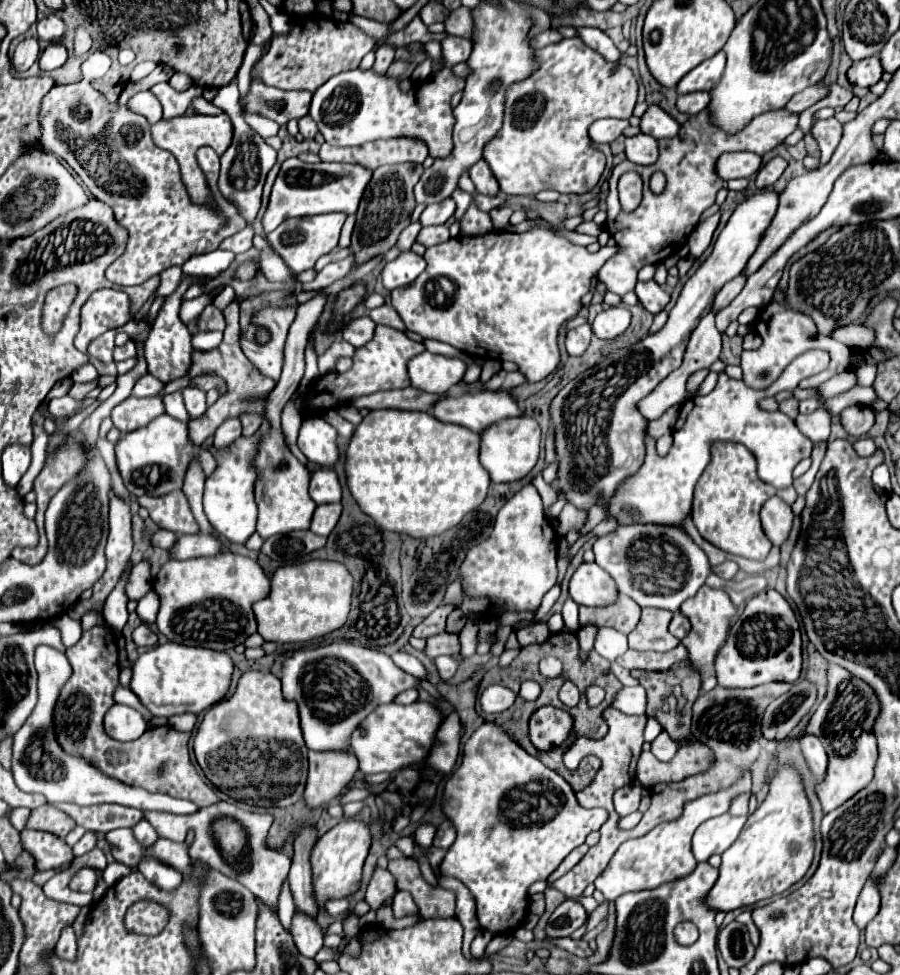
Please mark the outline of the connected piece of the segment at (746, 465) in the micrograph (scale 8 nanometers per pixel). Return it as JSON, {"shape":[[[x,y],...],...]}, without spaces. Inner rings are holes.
{"shape":[[[714,442],[712,460],[694,488],[692,518],[702,538],[706,538],[710,544],[742,558],[764,560],[772,544],[758,524],[758,512],[774,494],[774,486],[758,480],[756,459],[744,444]]]}

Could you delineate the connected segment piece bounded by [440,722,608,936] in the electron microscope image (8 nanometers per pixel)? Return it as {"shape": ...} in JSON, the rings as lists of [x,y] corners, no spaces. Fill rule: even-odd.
{"shape":[[[484,722],[468,738],[460,768],[444,784],[442,810],[456,828],[456,842],[448,848],[440,864],[440,874],[460,880],[472,892],[476,900],[479,926],[482,930],[492,932],[494,936],[518,930],[508,926],[508,920],[514,914],[520,914],[520,928],[524,926],[522,920],[526,918],[530,906],[528,888],[538,880],[548,880],[548,876],[560,866],[560,862],[576,846],[584,844],[586,836],[592,830],[600,830],[600,826],[608,820],[608,812],[602,808],[586,810],[578,806],[572,786],[558,772],[550,770],[538,758],[530,756],[516,740],[510,738],[510,734],[502,726],[494,722]],[[528,782],[540,782],[542,786],[536,786],[536,792],[530,794],[530,790],[526,790],[524,786]],[[542,804],[558,806],[558,816],[554,816],[554,820],[542,822]]]}

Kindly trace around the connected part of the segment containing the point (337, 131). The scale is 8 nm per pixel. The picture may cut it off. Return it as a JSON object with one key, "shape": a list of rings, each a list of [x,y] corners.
{"shape":[[[448,36],[442,40],[442,56],[446,58],[446,68],[440,74],[430,74],[420,86],[420,96],[412,88],[408,94],[400,92],[398,82],[388,76],[374,76],[372,70],[350,70],[332,76],[322,88],[312,96],[310,116],[318,124],[318,130],[332,146],[362,146],[378,138],[394,136],[414,136],[426,140],[432,158],[444,158],[452,150],[452,108],[450,98],[454,92],[464,88],[464,80],[450,74],[450,66],[466,62],[472,52],[472,42],[458,36]]]}

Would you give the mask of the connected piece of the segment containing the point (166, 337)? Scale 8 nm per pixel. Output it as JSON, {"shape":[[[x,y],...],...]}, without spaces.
{"shape":[[[184,276],[178,284],[178,288],[164,298],[164,304],[152,324],[150,336],[146,340],[146,362],[148,362],[148,372],[152,376],[156,376],[162,382],[172,382],[176,378],[182,378],[186,374],[186,368],[190,368],[190,352],[192,352],[192,334],[188,332],[188,328],[180,322],[178,318],[178,310],[184,298],[184,292],[192,286],[192,284],[200,284],[202,280],[206,280],[206,276]]]}

